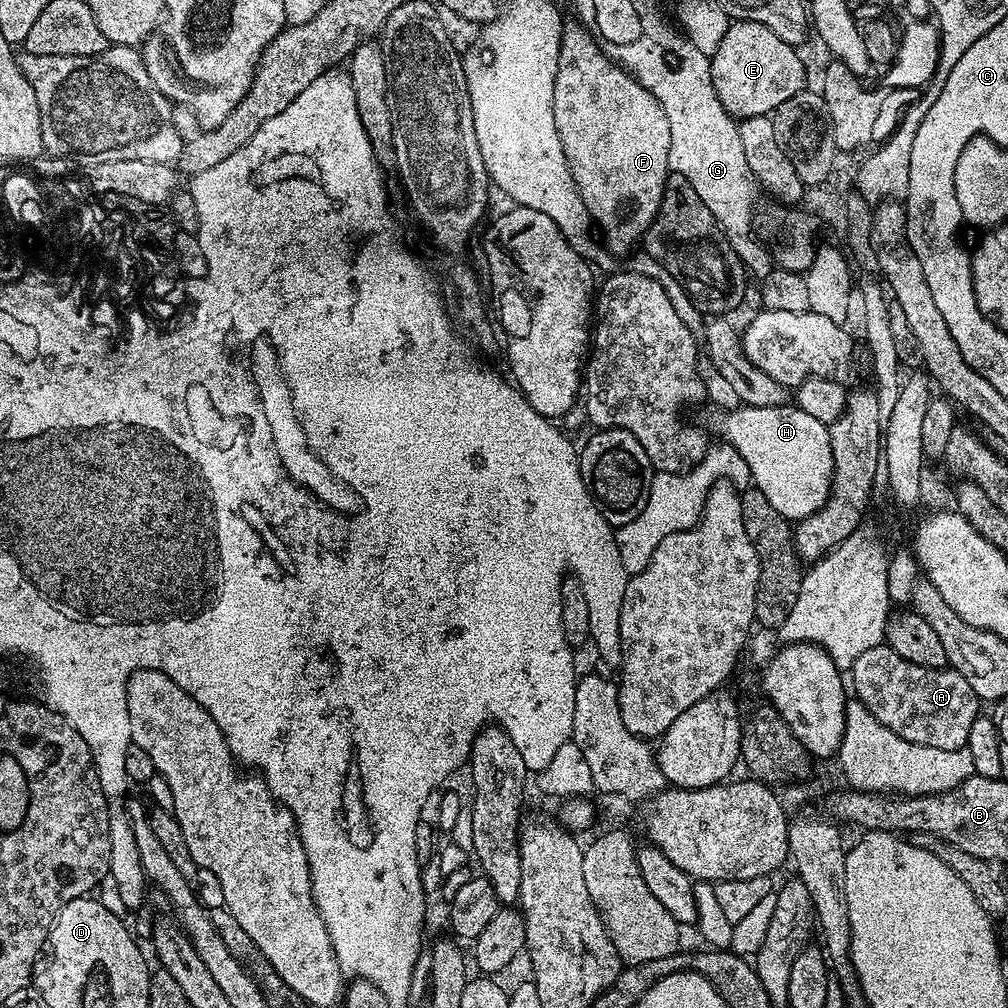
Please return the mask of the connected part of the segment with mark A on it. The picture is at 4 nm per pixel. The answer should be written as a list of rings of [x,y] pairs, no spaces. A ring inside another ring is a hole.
[[[880,643],[873,649],[863,651],[850,669],[850,688],[856,691],[855,699],[886,726],[886,730],[894,730],[898,738],[906,738],[906,742],[914,742],[922,746],[934,746],[934,750],[958,750],[967,748],[970,728],[974,726],[977,716],[982,712],[982,701],[974,694],[970,682],[962,678],[952,668],[927,668],[914,666],[914,662],[906,662],[902,654],[894,654],[887,643]]]

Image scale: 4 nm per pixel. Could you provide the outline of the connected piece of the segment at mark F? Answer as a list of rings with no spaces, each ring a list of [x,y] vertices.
[[[573,23],[565,26],[560,36],[560,53],[554,56],[554,126],[576,184],[576,193],[586,202],[586,210],[592,216],[604,247],[613,256],[623,258],[643,241],[646,230],[656,220],[664,183],[670,175],[670,122],[666,122],[666,110],[662,110],[658,98],[611,60],[583,23]]]

